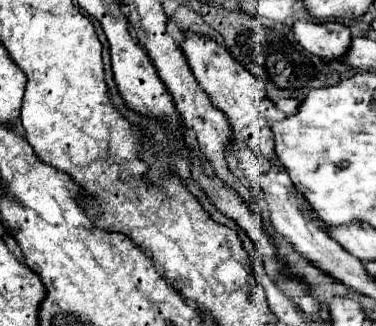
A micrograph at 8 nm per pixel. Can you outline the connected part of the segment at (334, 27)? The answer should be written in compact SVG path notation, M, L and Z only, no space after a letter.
M295 21L293 35L295 35L295 41L305 51L321 59L339 57L339 53L347 49L347 41L351 41L349 29L343 23L335 23L335 21L325 21L325 23Z

